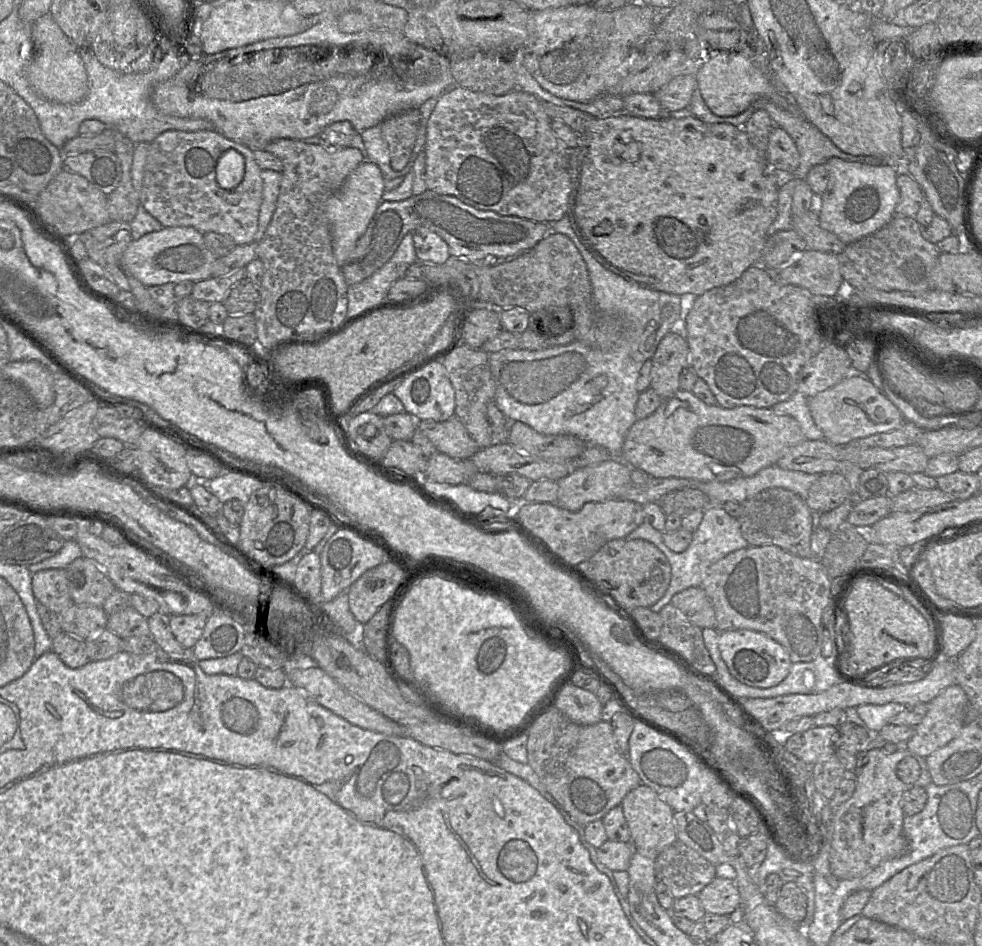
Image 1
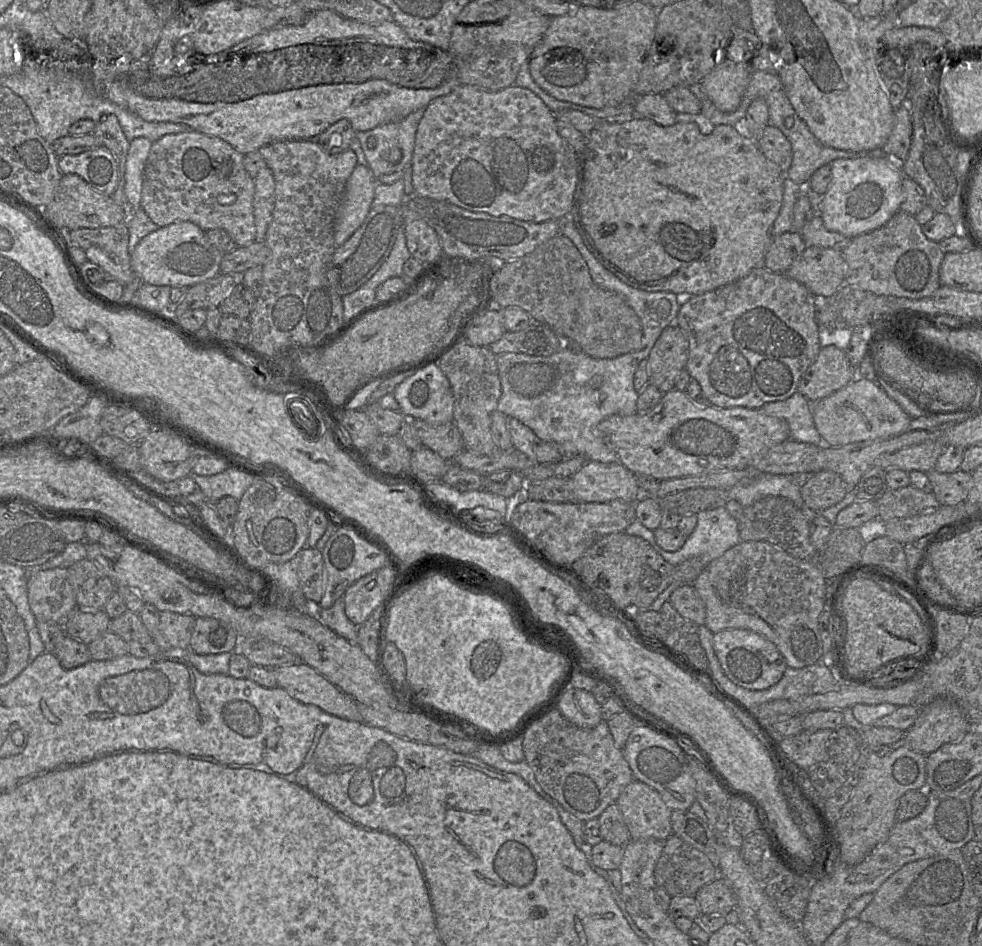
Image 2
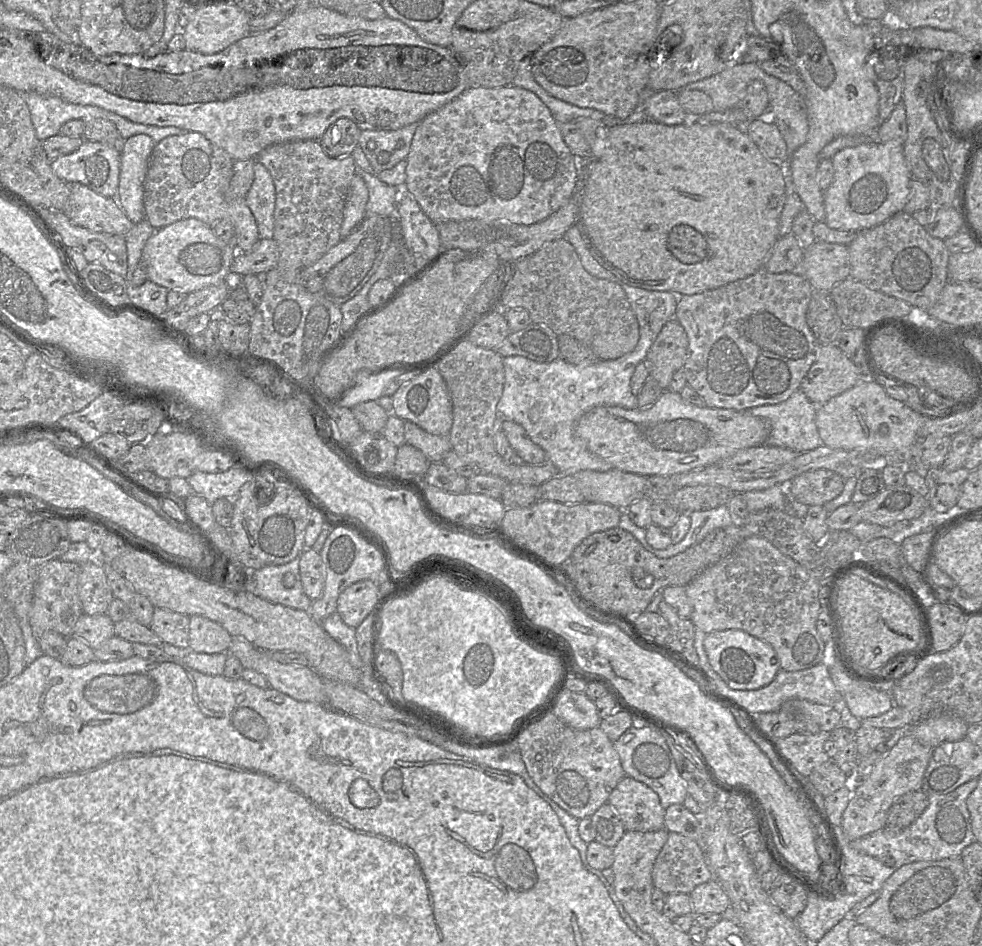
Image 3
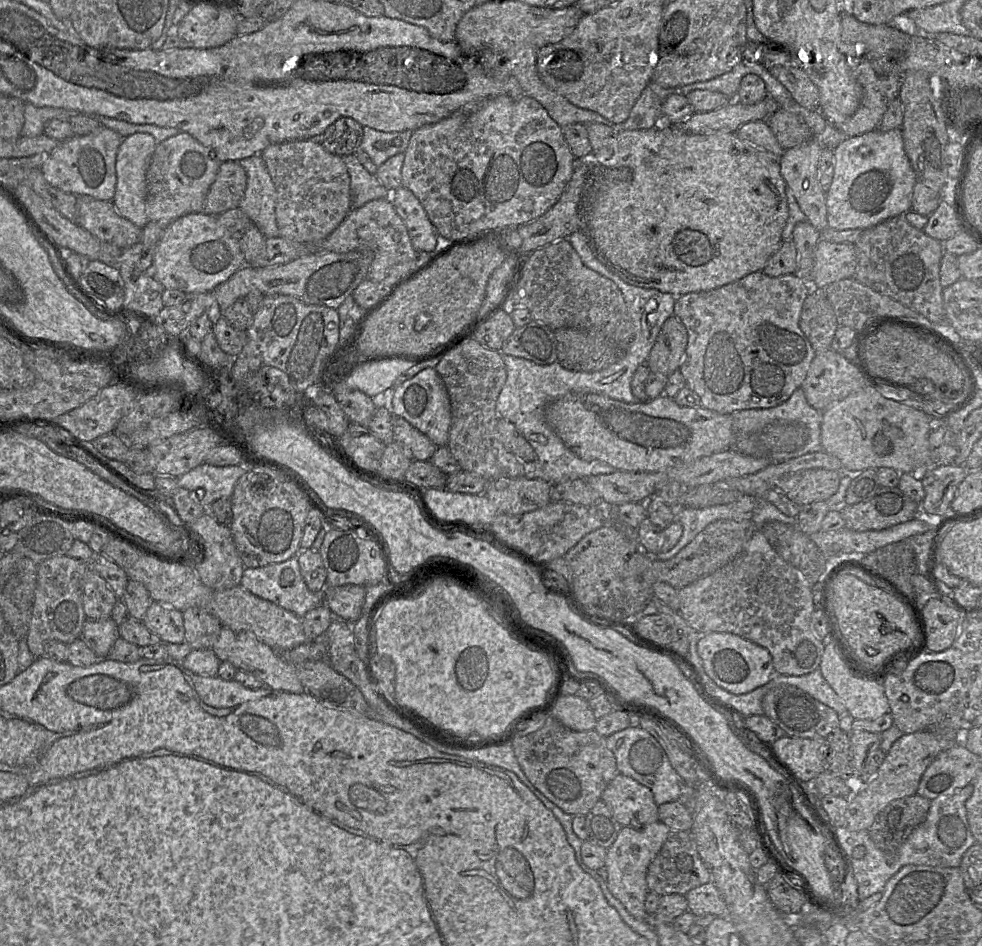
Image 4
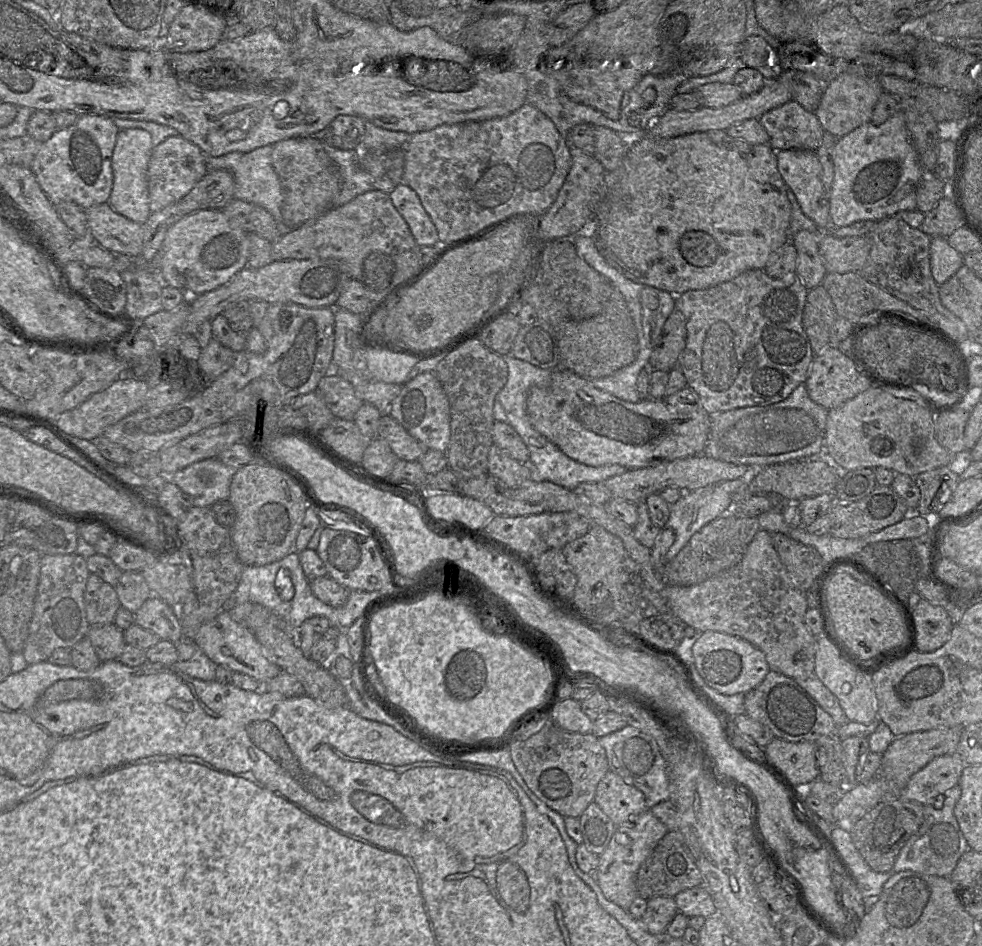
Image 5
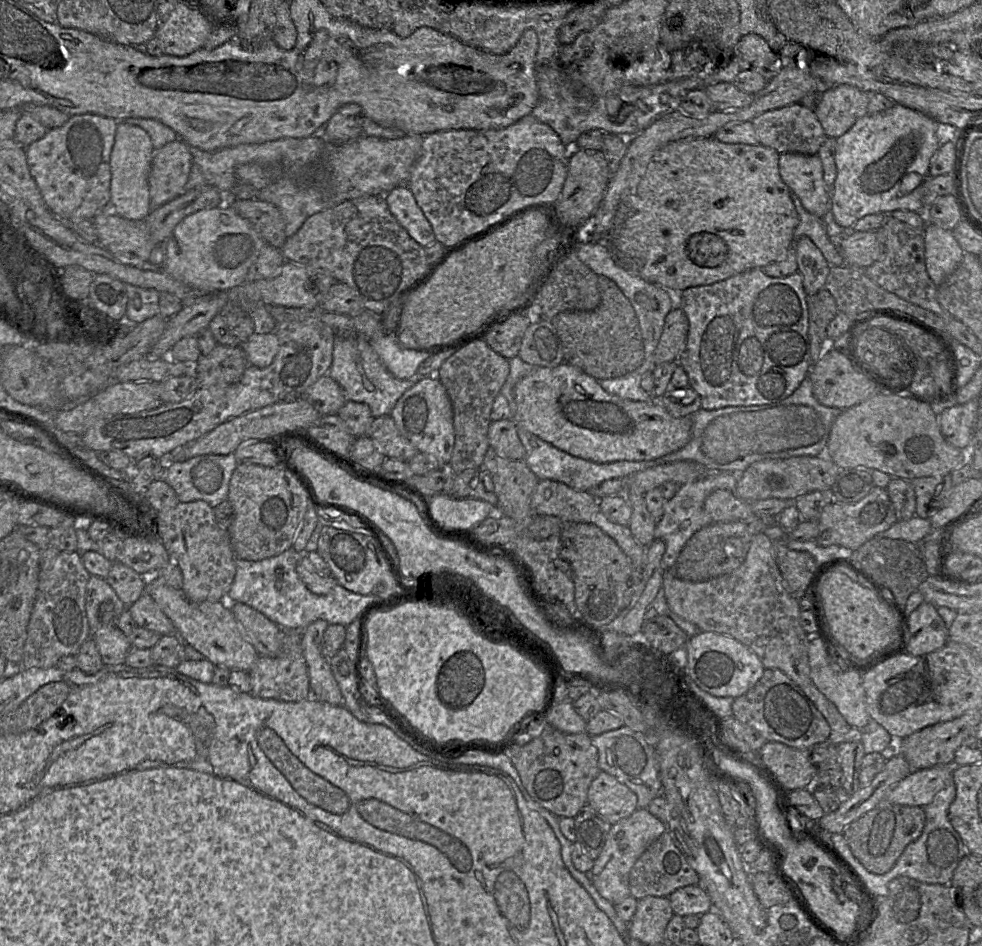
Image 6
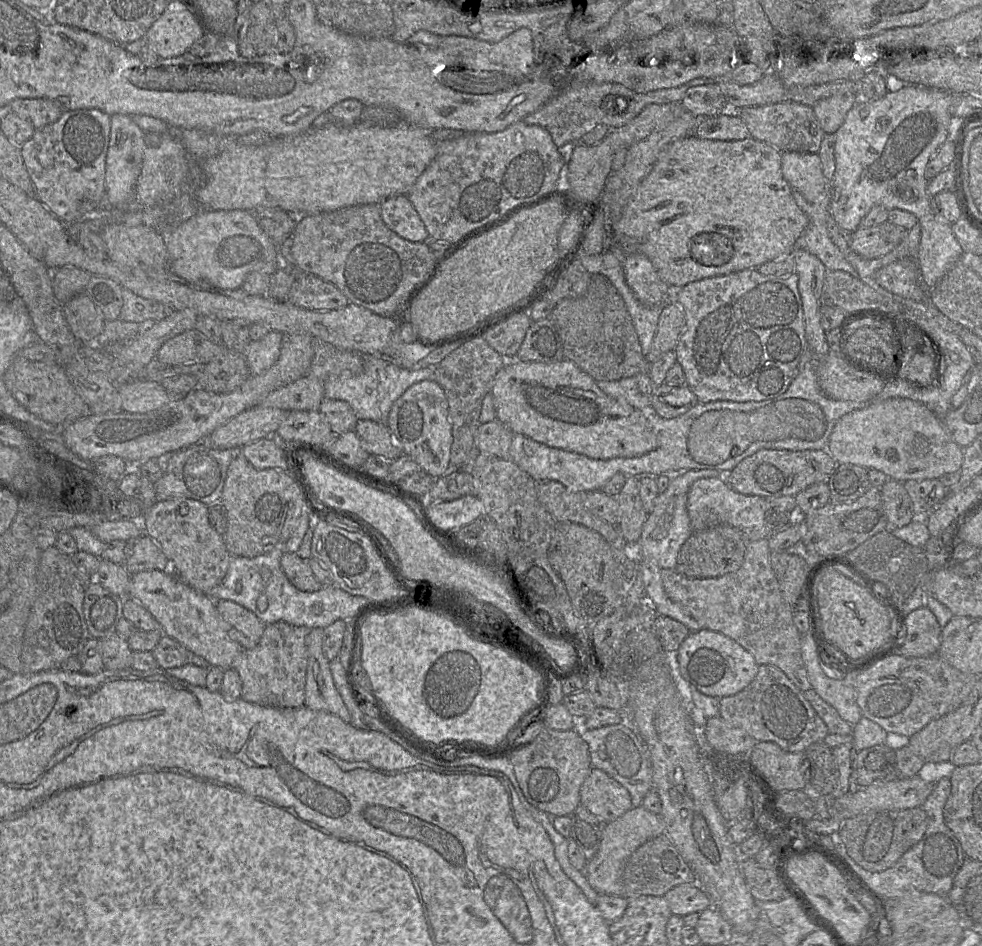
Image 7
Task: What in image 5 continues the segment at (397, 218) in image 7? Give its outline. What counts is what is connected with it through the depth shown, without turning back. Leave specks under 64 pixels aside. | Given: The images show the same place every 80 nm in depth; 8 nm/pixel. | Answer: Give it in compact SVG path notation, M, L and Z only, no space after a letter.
M400 182L388 195L395 209L407 223L418 246L441 245L435 225L412 188Z

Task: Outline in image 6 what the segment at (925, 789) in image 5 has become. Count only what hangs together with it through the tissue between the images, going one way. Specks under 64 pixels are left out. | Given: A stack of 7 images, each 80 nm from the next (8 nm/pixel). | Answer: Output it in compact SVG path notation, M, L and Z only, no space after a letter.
M936 765L911 772L888 794L886 801L894 804L924 807L946 785L952 776L953 766Z

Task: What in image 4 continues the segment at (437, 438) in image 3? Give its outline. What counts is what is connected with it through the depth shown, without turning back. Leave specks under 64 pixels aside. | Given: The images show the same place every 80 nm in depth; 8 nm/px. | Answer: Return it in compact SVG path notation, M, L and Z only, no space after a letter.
M392 415L392 432L393 442L409 448L413 460L428 461L437 449L426 435L401 417Z

